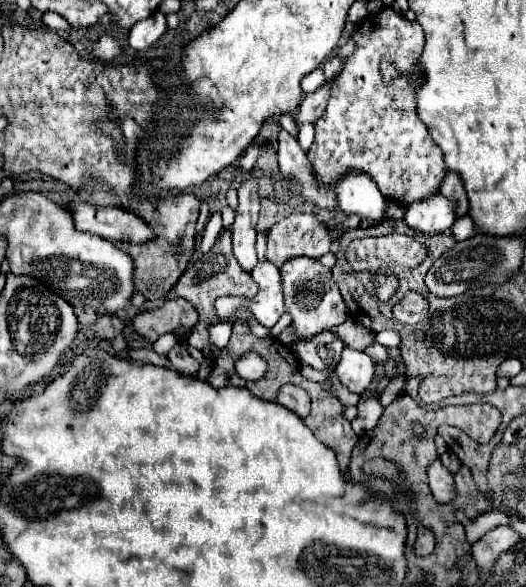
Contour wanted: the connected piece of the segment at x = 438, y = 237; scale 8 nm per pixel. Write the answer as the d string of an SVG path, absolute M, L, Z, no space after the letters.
M414 232L412 236L418 242L424 242L428 246L428 250L430 250L428 258L424 260L424 264L420 264L420 268L430 268L434 264L434 258L438 258L440 254L444 254L446 250L450 250L450 244L456 244L456 240L454 240L454 236L450 232L432 234L432 236L430 234L418 234L418 232Z

